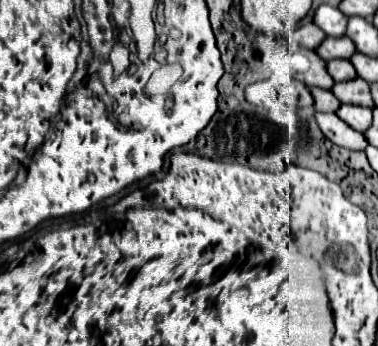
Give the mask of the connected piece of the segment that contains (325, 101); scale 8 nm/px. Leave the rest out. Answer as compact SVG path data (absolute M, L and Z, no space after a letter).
M312 86L310 94L314 96L314 108L320 112L336 112L336 108L340 106L340 100L336 100L336 96L332 96L330 90Z

